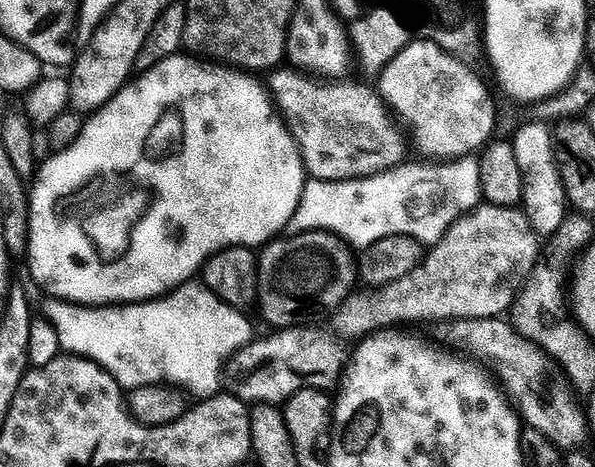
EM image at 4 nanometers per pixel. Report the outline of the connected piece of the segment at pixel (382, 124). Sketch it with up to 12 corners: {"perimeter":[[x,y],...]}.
{"perimeter":[[288,69],[268,87],[309,178],[367,179],[407,158],[375,88]]}

